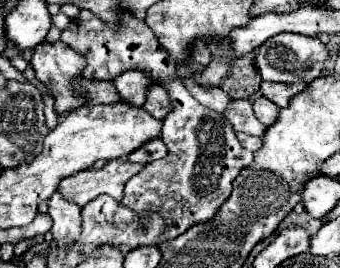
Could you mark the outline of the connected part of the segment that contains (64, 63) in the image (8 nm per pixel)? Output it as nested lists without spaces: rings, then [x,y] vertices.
[[[56,41],[56,43],[40,43],[32,55],[32,67],[36,71],[36,79],[40,83],[44,83],[52,95],[54,95],[54,111],[56,113],[66,113],[66,111],[74,111],[82,105],[86,105],[86,101],[90,99],[86,89],[76,83],[76,79],[82,75],[86,63],[84,63],[84,57],[82,55],[76,55],[76,51],[72,51],[70,47],[64,47],[64,43]]]

